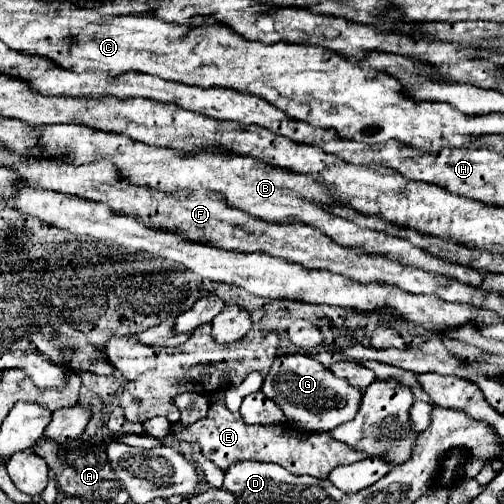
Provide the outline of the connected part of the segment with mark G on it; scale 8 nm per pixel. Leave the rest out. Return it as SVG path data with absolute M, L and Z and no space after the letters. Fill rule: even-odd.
M304 353L278 357L264 379L262 393L284 411L288 423L294 429L308 433L332 431L334 427L350 421L356 415L362 397L360 389L348 385L348 381L344 379L334 377L330 369L326 369L314 357L308 357Z

